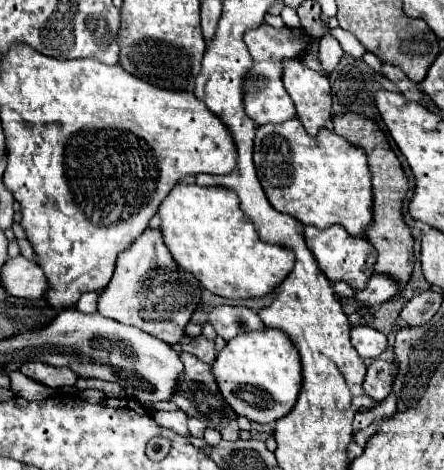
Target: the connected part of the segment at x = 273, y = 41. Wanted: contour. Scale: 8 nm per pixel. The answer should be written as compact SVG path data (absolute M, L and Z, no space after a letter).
M262 23L258 29L252 29L244 35L244 41L248 45L248 51L254 59L252 69L246 75L244 81L244 109L246 115L256 121L256 125L266 125L266 123L284 123L286 119L292 119L296 115L294 103L290 95L286 93L282 85L282 61L286 59L296 59L300 53L308 47L308 35L304 31L278 31L266 23Z

